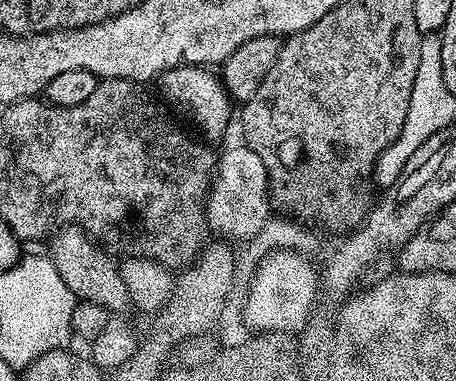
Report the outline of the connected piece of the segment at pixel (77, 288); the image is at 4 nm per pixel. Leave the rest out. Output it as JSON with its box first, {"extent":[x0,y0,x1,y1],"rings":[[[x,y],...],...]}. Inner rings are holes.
{"extent":[49,229,131,313],"rings":[[[60,229],[50,236],[50,243],[49,257],[53,261],[57,273],[61,273],[61,281],[65,281],[65,285],[69,285],[76,300],[101,305],[108,313],[123,313],[123,310],[131,307],[129,289],[125,289],[125,281],[119,272],[119,263],[86,231]]]}

